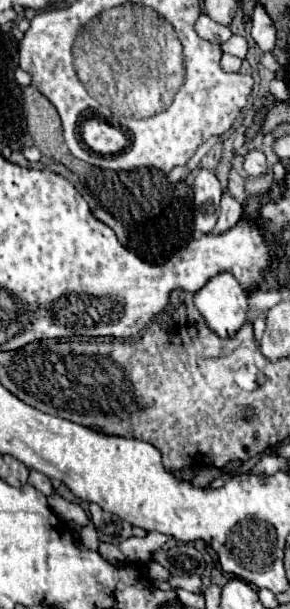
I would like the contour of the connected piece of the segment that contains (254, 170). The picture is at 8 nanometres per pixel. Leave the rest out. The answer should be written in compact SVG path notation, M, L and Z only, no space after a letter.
M249 151L243 155L243 167L245 171L249 171L249 175L253 177L261 177L265 173L269 173L269 165L267 165L267 159L261 151Z

